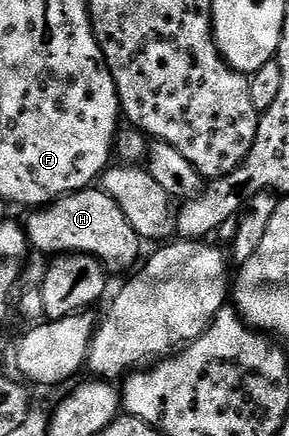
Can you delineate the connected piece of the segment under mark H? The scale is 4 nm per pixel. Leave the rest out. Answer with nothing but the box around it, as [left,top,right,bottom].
[25,187,141,271]

